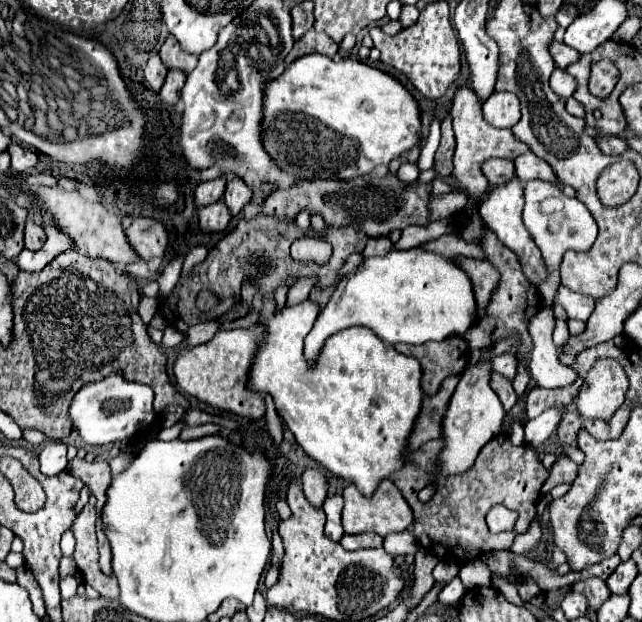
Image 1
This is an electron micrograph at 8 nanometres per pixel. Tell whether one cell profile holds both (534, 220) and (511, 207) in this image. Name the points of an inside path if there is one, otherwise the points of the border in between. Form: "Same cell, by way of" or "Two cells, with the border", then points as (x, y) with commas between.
Two cells, with the border (524, 183), (525, 205), (522, 215), (524, 225), (528, 228), (538, 249), (540, 249), (547, 271), (546, 278), (535, 288)

